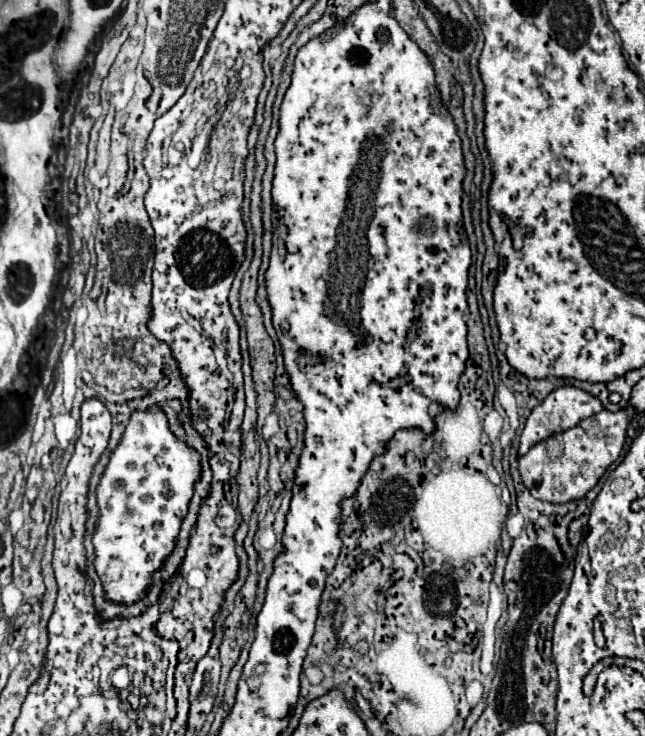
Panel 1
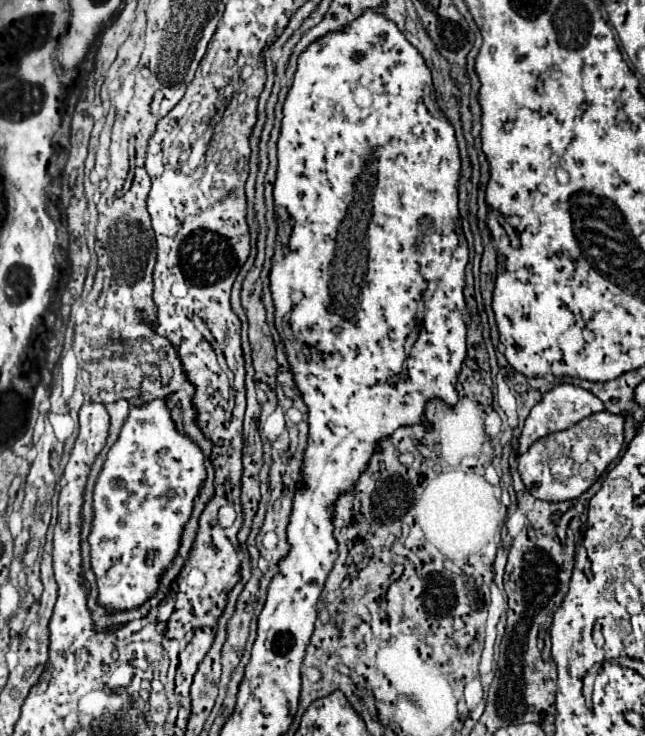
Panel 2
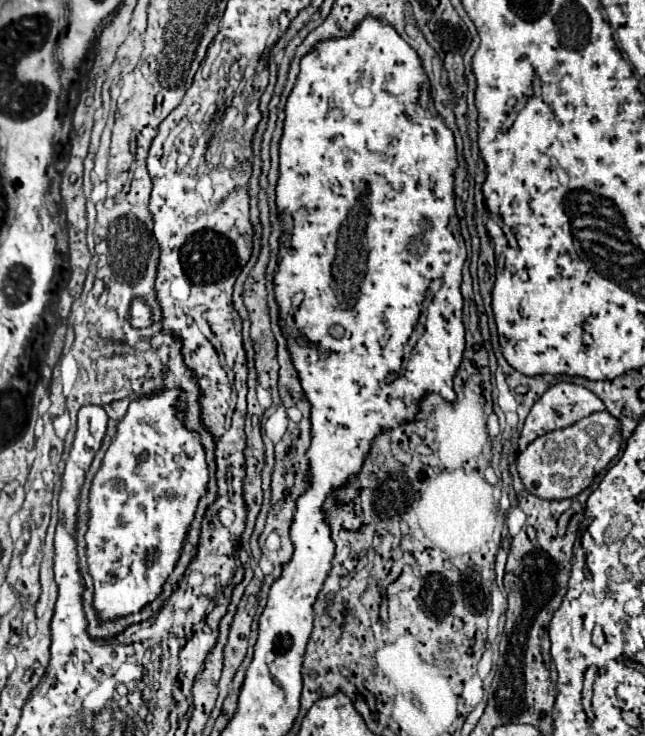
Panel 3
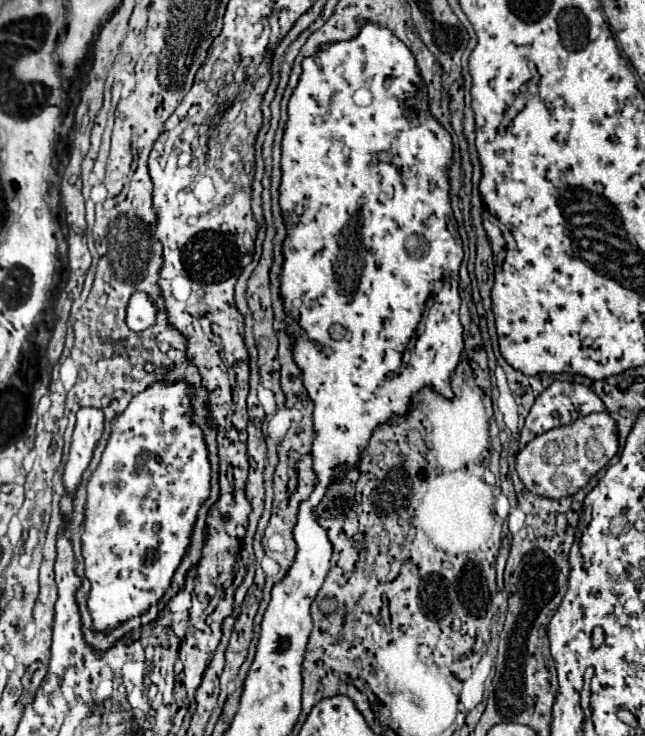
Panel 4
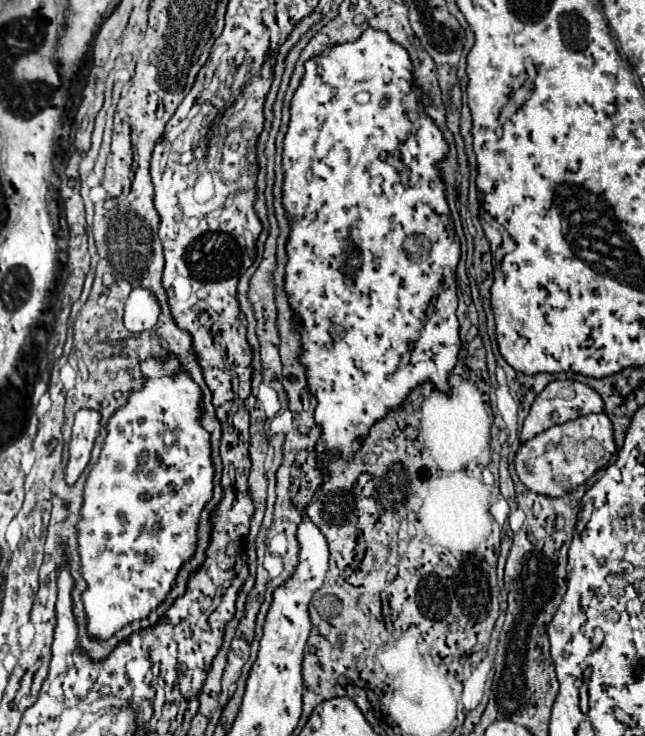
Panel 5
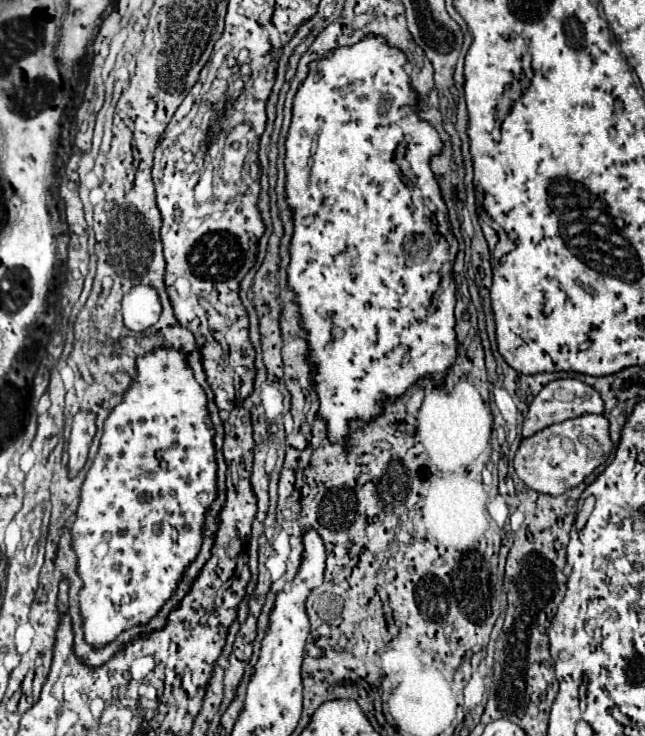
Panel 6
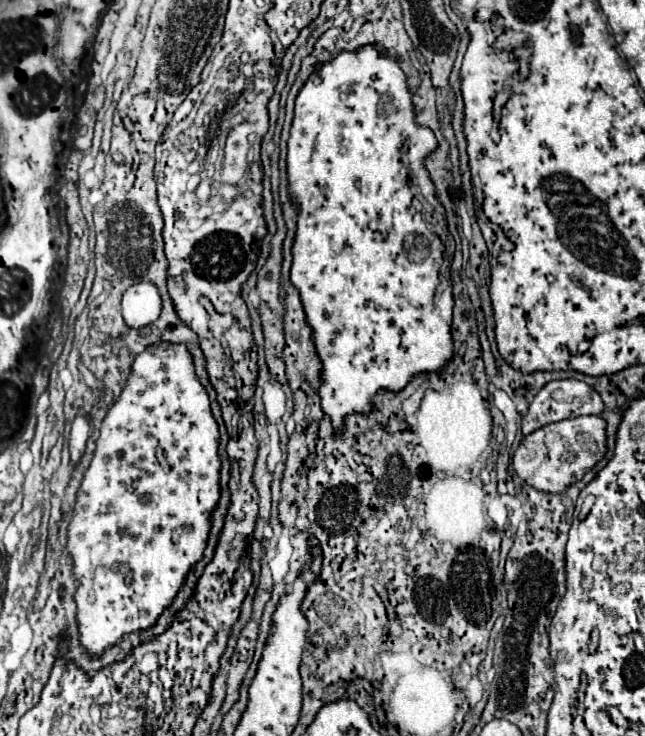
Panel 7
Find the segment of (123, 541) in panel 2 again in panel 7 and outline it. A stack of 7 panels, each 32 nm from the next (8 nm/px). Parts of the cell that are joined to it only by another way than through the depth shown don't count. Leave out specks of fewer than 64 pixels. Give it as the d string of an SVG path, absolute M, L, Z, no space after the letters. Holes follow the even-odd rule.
M158 342L152 348L148 346L142 354L136 356L134 364L132 364L132 374L128 378L128 384L124 386L118 402L114 402L114 406L108 410L104 422L102 422L102 430L100 430L100 438L96 442L96 452L92 458L90 468L84 474L84 480L80 484L78 490L78 498L76 498L76 508L74 508L74 518L68 526L68 552L74 560L74 576L80 580L80 586L76 590L76 604L78 604L78 628L80 628L80 638L82 644L92 652L92 654L102 654L106 648L110 648L112 644L116 644L126 632L132 630L144 630L148 626L152 626L158 616L162 614L162 610L174 600L174 596L180 592L182 582L186 580L186 574L190 572L190 568L202 558L204 546L206 546L206 538L210 532L210 514L214 510L214 506L220 500L220 458L218 458L218 424L212 418L210 412L210 400L206 390L202 388L202 384L196 378L194 366L192 366L192 356L186 350L184 344L166 344L166 342ZM156 448L162 448L166 462L168 462L168 470L164 470L164 466L158 462L156 458Z

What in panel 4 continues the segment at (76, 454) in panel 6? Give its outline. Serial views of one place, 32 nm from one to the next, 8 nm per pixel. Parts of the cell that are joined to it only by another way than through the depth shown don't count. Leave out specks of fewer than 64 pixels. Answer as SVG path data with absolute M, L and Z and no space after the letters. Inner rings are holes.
M80 408L76 414L76 428L70 446L70 456L64 470L64 488L66 492L76 492L84 470L88 468L94 448L104 432L104 412L100 408Z

